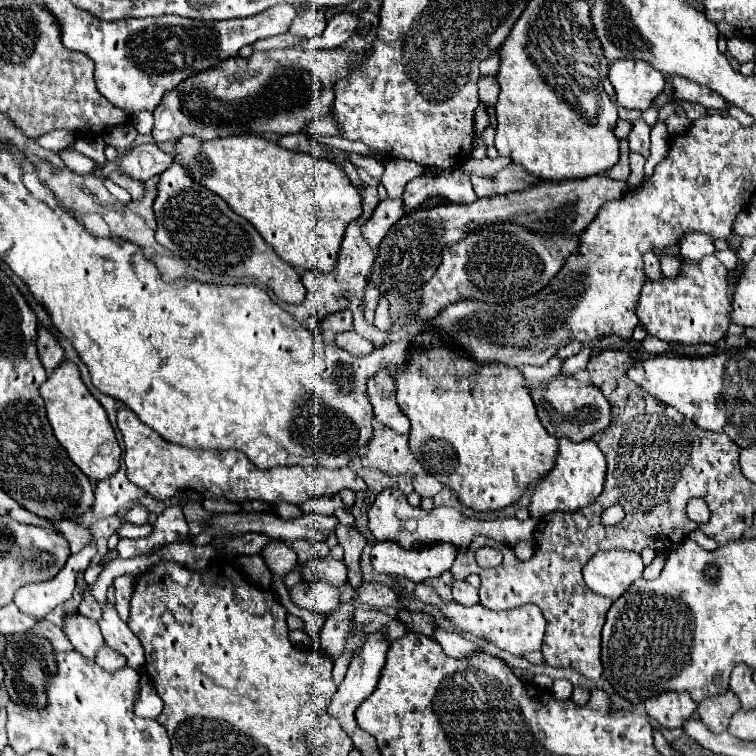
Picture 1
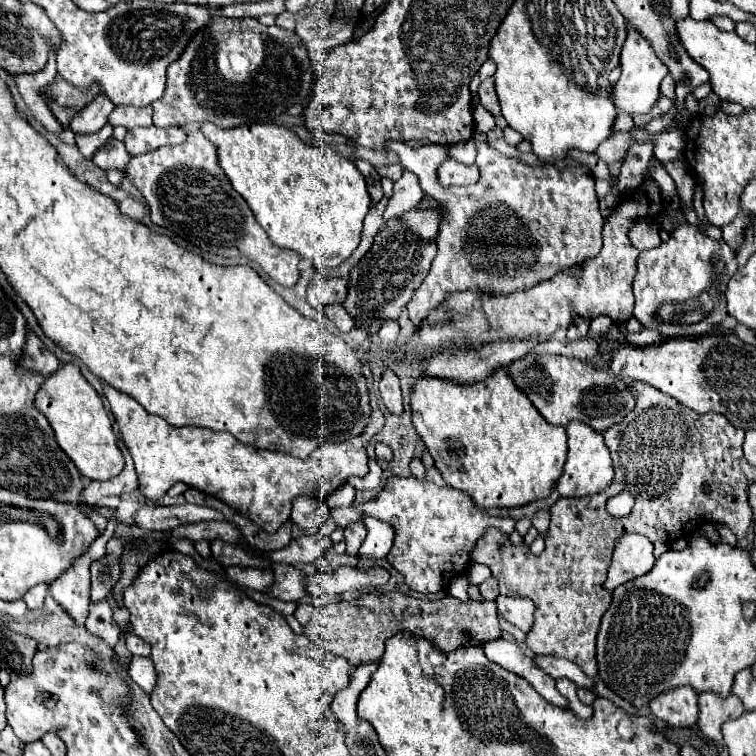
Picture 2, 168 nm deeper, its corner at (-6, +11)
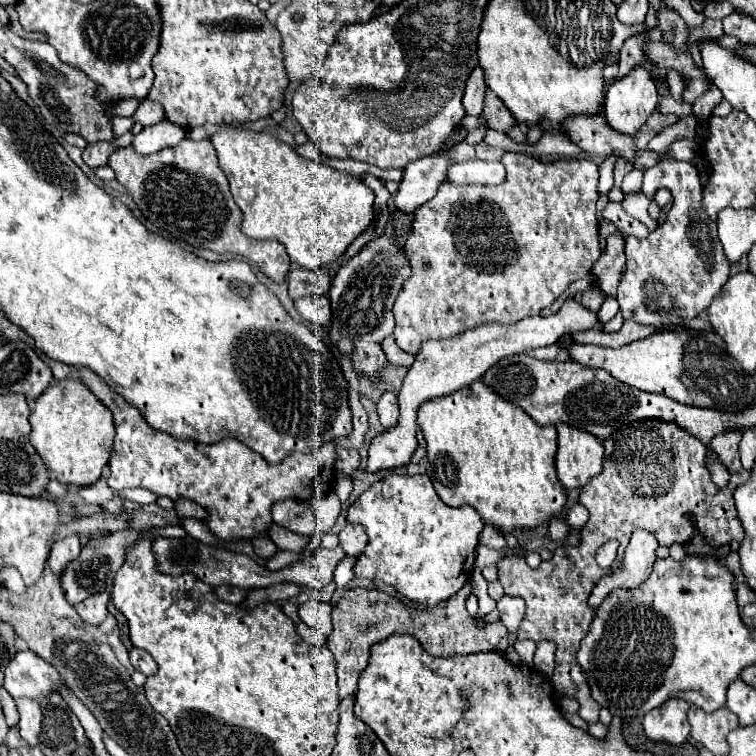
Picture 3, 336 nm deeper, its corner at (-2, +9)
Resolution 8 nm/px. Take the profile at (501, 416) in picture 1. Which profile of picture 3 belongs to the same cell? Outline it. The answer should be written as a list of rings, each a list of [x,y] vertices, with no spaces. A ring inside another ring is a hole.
[[[475,381],[467,389],[447,395],[447,399],[425,403],[425,407],[419,409],[419,427],[427,441],[427,475],[443,503],[451,507],[471,505],[485,523],[497,527],[501,533],[513,533],[519,529],[533,531],[541,527],[549,515],[557,515],[565,507],[567,491],[555,471],[555,426],[538,425],[519,407],[499,399],[495,391],[487,391],[483,383]]]

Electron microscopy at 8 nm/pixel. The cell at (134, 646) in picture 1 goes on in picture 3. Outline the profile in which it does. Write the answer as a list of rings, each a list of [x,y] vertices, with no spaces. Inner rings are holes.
[[[133,647],[133,649],[129,651],[129,659],[131,659],[133,667],[135,667],[139,673],[143,673],[143,675],[147,675],[147,677],[149,677],[149,675],[155,675],[157,663],[153,661],[153,657],[151,657],[147,651]]]

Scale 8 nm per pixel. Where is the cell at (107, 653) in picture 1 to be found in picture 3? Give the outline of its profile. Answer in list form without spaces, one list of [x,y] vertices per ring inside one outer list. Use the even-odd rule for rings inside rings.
[[[103,591],[103,593],[87,597],[83,603],[77,603],[75,609],[79,611],[79,615],[81,615],[81,619],[85,623],[99,625],[107,617],[107,613],[109,613],[107,611],[107,603],[109,603],[109,593]]]

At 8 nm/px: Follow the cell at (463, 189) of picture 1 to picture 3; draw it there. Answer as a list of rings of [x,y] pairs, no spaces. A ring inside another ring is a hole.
[[[473,159],[467,163],[455,163],[449,171],[449,181],[455,185],[499,185],[505,181],[503,163],[487,163],[481,159]]]

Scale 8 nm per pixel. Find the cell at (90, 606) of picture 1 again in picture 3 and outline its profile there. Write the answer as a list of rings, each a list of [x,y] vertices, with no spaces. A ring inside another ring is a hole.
[[[115,531],[111,535],[105,537],[93,537],[89,539],[83,547],[77,559],[69,561],[59,577],[59,585],[65,593],[65,599],[71,605],[81,603],[83,599],[87,599],[89,595],[95,595],[99,591],[111,591],[111,583],[115,579],[115,571],[119,569],[119,563],[123,563],[123,551],[127,545],[135,543],[135,539],[147,535],[145,531],[135,533],[135,531]]]

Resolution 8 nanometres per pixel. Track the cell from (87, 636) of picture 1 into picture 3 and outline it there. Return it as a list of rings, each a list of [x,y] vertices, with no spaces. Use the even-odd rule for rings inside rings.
[[[69,535],[53,543],[49,563],[51,563],[51,571],[55,571],[55,577],[59,577],[59,571],[63,571],[69,559],[75,559],[79,551],[81,551],[81,541],[77,535]]]

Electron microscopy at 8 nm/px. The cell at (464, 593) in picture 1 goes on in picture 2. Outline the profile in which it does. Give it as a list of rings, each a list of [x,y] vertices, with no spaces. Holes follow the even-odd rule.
[[[489,577],[487,581],[483,581],[479,585],[479,593],[487,599],[487,601],[493,601],[497,595],[499,595],[499,589],[497,589],[497,583],[495,583],[495,577]]]

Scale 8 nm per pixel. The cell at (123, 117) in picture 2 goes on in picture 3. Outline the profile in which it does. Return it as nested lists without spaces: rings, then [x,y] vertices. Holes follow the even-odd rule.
[[[143,99],[141,101],[141,105],[139,105],[139,109],[135,111],[133,117],[141,125],[155,125],[155,123],[161,123],[161,121],[167,119],[165,113],[163,113],[163,107],[159,107],[157,103],[153,103],[149,99]]]

